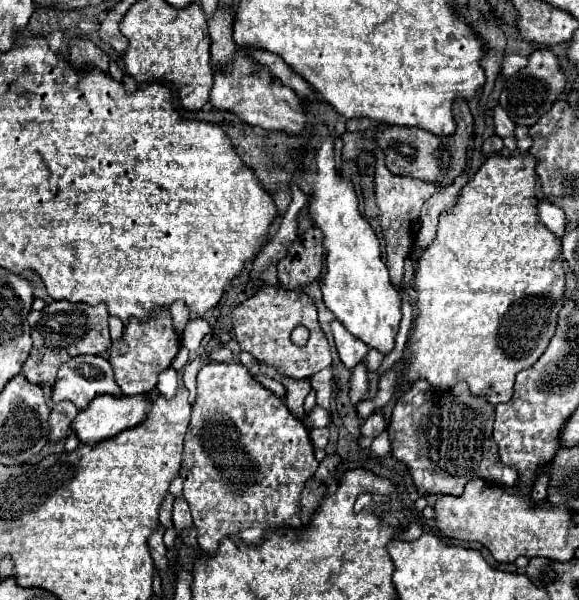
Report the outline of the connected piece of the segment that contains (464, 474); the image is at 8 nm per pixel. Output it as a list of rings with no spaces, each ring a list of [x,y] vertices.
[[[421,379],[421,381],[415,381],[415,385],[411,385],[411,389],[399,397],[387,431],[391,439],[391,451],[399,461],[403,461],[409,467],[419,495],[429,495],[429,493],[459,495],[471,479],[485,479],[485,481],[489,479],[491,483],[497,483],[503,487],[513,487],[517,481],[517,475],[515,475],[517,471],[501,463],[497,445],[491,437],[493,421],[495,421],[495,407],[485,397],[475,397],[469,391],[467,383],[459,381],[449,391],[439,393],[433,387],[429,387],[425,379]]]

